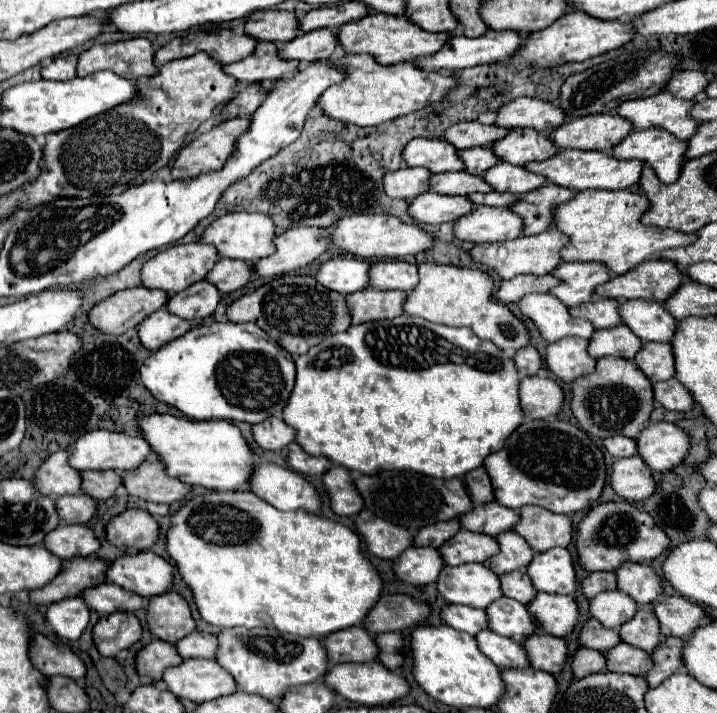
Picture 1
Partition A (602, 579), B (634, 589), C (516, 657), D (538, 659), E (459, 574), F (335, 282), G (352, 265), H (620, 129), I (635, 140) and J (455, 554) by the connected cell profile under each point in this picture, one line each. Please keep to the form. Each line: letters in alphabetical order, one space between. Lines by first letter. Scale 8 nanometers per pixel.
A
B
C
D
E
F G
H
I
J

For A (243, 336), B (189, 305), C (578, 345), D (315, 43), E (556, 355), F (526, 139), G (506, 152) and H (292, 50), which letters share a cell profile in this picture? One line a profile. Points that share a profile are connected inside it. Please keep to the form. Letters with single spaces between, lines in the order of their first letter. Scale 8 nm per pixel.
A
B
C E
D H
F G

